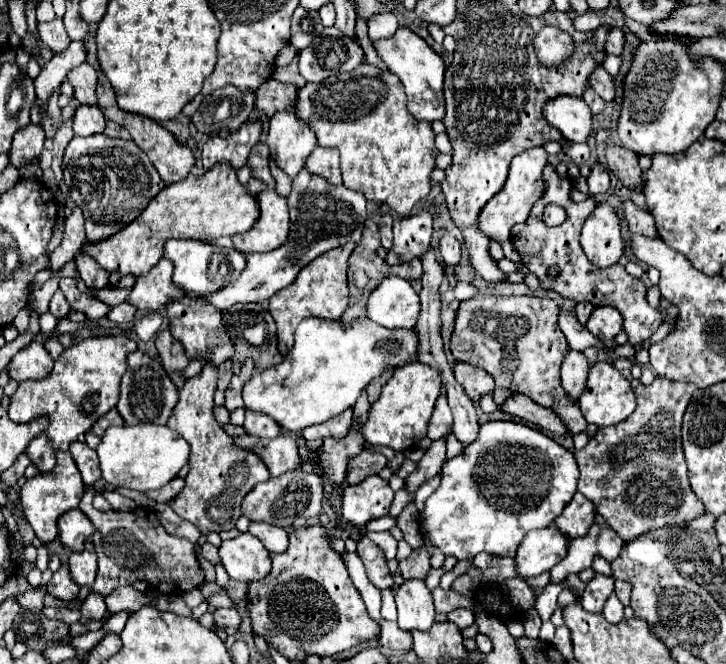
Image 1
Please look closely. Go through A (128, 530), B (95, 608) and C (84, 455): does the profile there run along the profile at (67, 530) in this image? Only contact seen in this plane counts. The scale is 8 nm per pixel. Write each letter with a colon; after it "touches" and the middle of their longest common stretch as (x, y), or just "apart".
A: touches (89, 521)
B: apart
C: apart

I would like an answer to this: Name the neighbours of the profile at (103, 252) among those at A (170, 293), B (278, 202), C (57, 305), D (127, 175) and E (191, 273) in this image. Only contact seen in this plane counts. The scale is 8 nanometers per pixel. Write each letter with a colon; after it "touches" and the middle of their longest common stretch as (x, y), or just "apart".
A: touches (150, 269)
B: touches (255, 220)
C: apart
D: touches (132, 221)
E: touches (185, 239)

